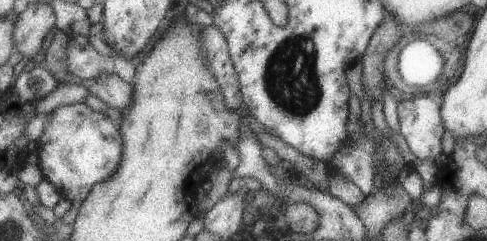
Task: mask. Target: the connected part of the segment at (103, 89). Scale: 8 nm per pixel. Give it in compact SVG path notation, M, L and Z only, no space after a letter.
M102 74L100 78L86 80L85 86L108 106L115 107L123 114L132 104L134 104L134 94L136 87L133 83L122 80L118 74Z

